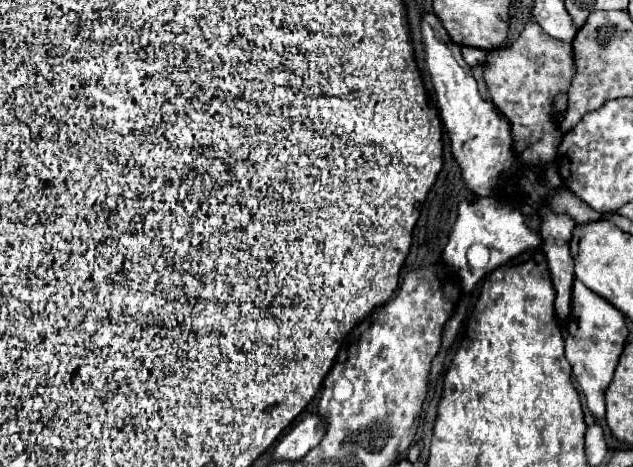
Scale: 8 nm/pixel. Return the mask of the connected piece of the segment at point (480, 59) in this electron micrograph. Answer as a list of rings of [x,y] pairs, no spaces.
[[[463,46],[463,48],[461,48],[461,52],[463,52],[463,58],[465,58],[465,62],[467,62],[471,68],[475,68],[475,66],[481,66],[481,64],[485,64],[485,60],[487,60],[487,50],[481,50],[481,48]]]

